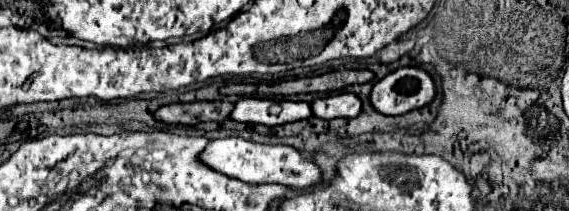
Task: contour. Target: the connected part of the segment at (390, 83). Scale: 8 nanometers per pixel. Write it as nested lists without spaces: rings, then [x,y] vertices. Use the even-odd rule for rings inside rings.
[[[401,67],[373,85],[369,101],[383,115],[403,115],[431,103],[433,97],[433,79],[423,69]]]

